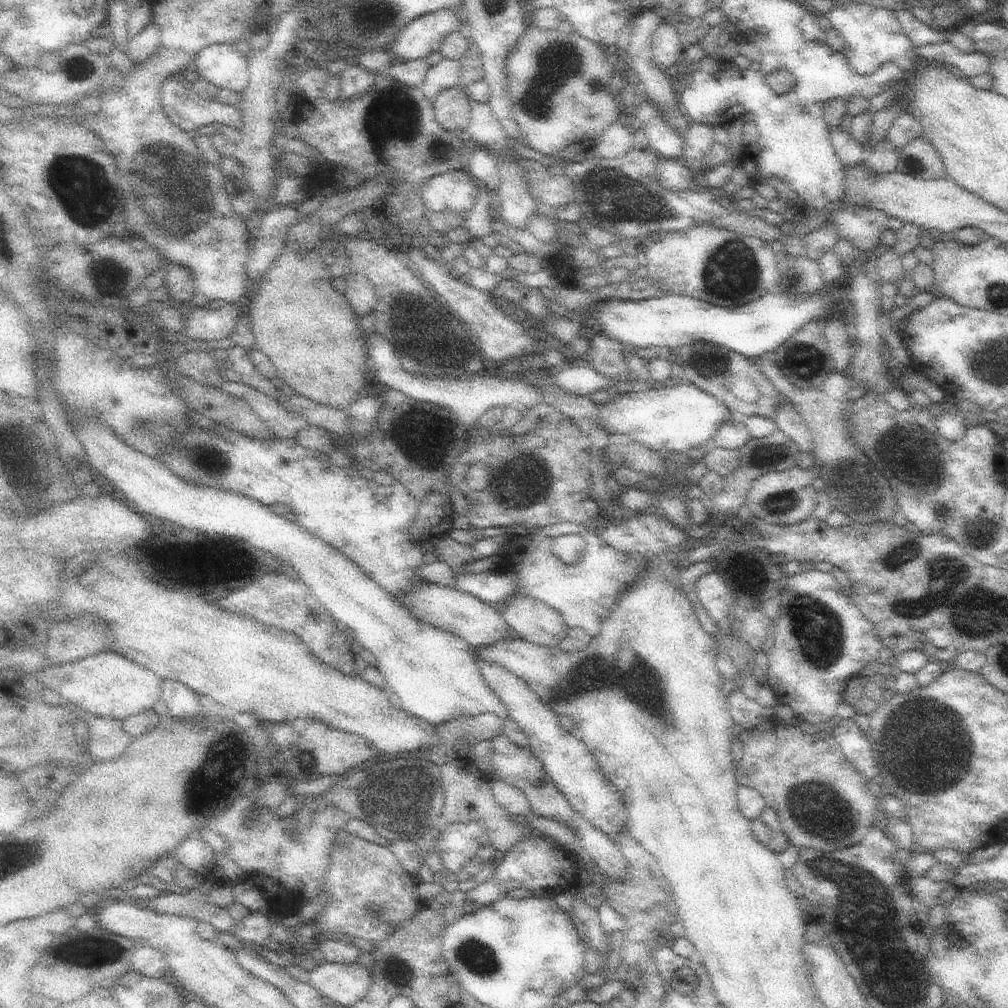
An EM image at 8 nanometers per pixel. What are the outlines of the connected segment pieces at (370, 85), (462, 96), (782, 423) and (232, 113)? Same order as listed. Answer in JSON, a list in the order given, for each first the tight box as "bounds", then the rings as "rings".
[{"bounds":[339,60,376,98],"rings":[[[352,60],[351,63],[344,69],[340,75],[340,90],[339,97],[356,98],[356,96],[364,96],[376,86],[376,75],[363,66],[360,66],[357,61]]]},{"bounds":[432,85,471,133],"rings":[[[456,85],[440,92],[438,98],[432,102],[435,117],[443,129],[451,133],[468,130],[471,108],[467,93],[467,89]]]},{"bounds":[774,403,813,453],"rings":[[[784,403],[777,408],[774,422],[778,430],[788,436],[801,452],[812,453],[813,437],[798,410],[790,403]]]},{"bounds":[161,76,244,137],"rings":[[[169,76],[162,83],[161,100],[164,106],[164,112],[169,116],[170,120],[188,132],[189,135],[197,137],[198,130],[208,124],[226,124],[232,126],[235,130],[242,130],[244,126],[244,116],[240,105],[226,105],[217,100],[203,99],[200,95],[196,94],[192,89],[186,89],[182,84],[182,77]]]}]

